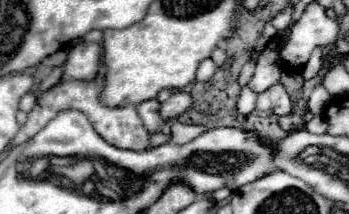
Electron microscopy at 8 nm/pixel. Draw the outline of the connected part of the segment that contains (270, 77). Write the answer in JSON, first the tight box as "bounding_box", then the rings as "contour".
{"bounding_box":[249,44,281,92],"contour":[[[271,44],[267,46],[255,66],[255,74],[249,80],[249,88],[253,92],[265,92],[269,86],[277,84],[281,76],[281,58],[279,58],[279,46]]]}

